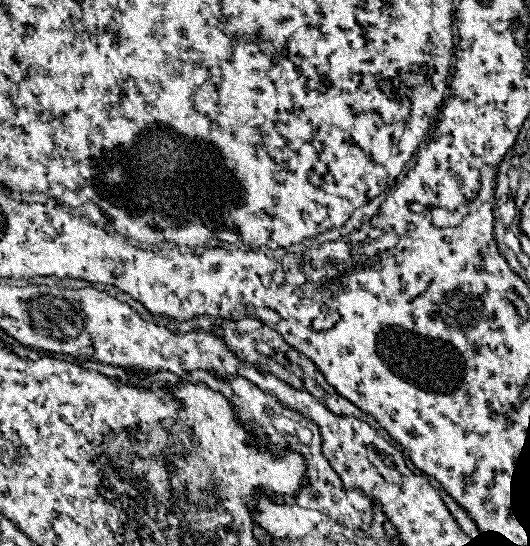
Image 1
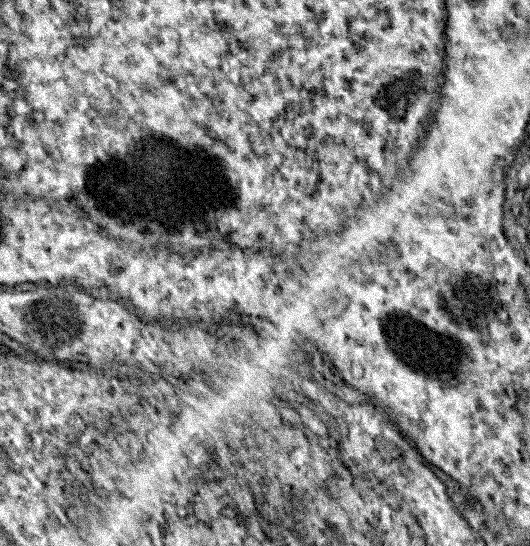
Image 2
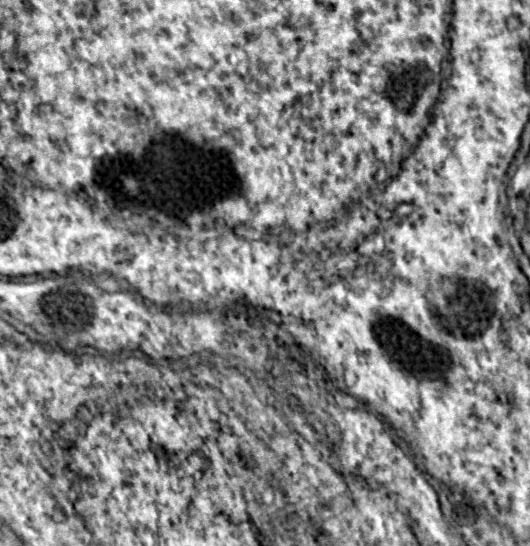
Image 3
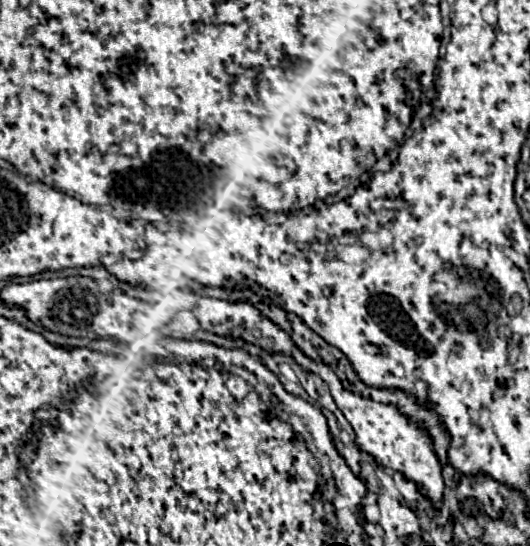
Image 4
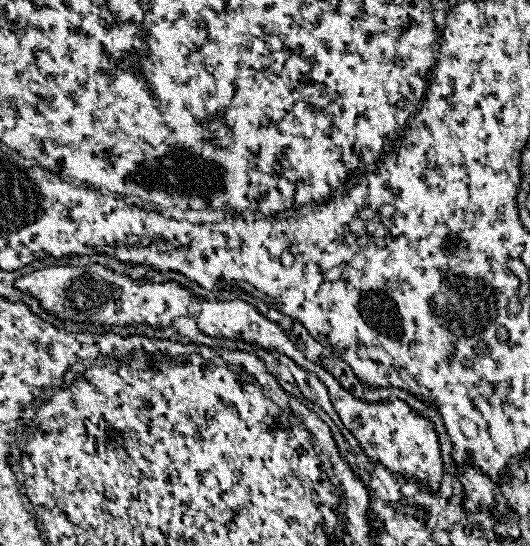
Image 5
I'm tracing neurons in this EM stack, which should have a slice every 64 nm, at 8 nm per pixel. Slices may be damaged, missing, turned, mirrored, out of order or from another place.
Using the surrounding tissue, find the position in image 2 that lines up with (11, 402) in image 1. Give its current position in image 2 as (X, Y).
(4, 410)

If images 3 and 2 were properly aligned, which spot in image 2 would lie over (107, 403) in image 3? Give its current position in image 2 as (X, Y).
(100, 411)

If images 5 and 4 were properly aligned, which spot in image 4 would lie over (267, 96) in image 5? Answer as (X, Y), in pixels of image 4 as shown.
(266, 105)

